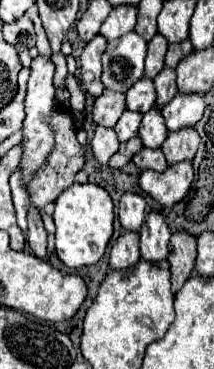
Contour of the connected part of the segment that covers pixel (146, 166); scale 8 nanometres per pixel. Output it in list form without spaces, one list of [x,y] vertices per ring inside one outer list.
[[[143,148],[139,154],[135,154],[133,164],[139,170],[155,170],[155,172],[163,172],[167,168],[163,152],[161,150],[149,150],[149,148]]]

